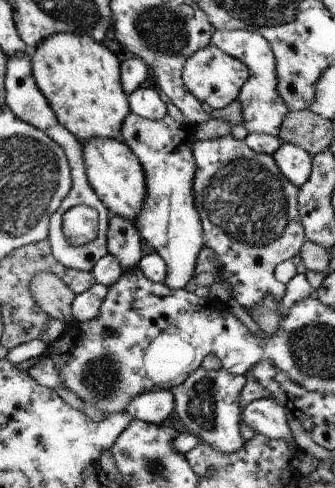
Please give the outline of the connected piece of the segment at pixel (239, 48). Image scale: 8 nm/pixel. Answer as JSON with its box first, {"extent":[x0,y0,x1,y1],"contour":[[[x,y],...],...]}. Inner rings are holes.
{"extent":[211,30,290,137],"contour":[[[220,30],[215,31],[211,44],[223,49],[230,56],[242,60],[250,68],[251,79],[240,88],[237,98],[241,104],[243,118],[240,124],[250,133],[278,137],[280,125],[290,110],[277,91],[275,56],[268,41],[259,32],[251,30]]]}

